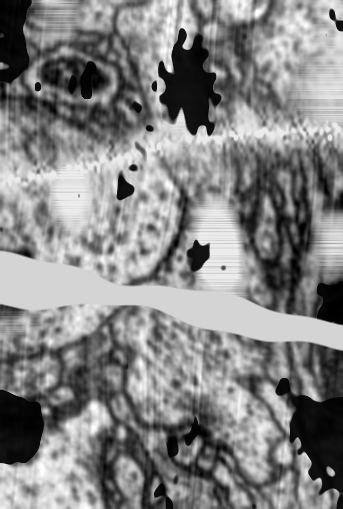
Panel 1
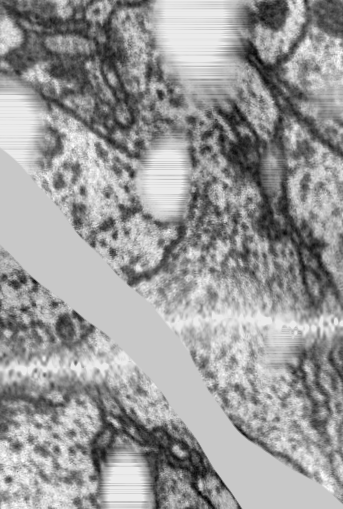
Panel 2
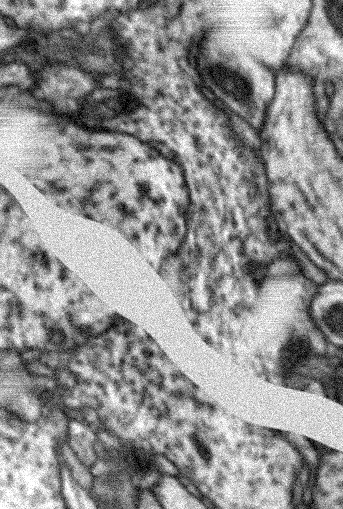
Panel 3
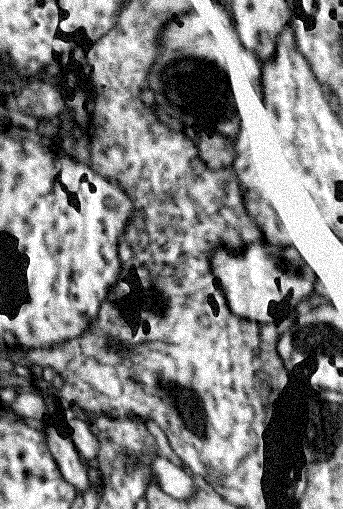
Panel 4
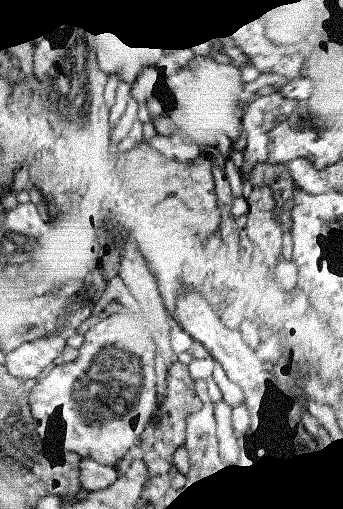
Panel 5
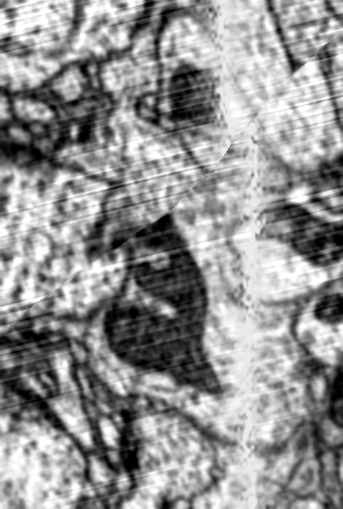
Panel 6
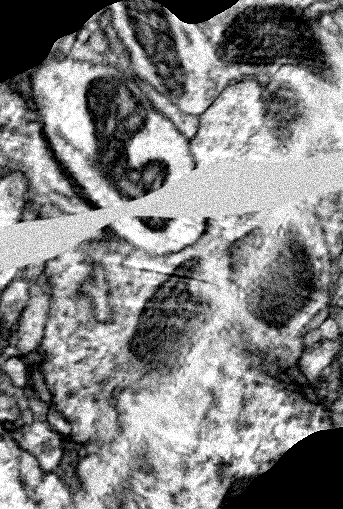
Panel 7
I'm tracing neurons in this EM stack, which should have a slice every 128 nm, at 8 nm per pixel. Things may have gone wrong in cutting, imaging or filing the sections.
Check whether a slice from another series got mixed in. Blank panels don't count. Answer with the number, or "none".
5

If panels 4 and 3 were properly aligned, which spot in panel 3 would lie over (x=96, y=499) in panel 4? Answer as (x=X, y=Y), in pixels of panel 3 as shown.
(x=89, y=508)

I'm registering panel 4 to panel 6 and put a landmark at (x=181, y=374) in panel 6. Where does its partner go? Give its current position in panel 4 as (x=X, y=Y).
(x=147, y=379)

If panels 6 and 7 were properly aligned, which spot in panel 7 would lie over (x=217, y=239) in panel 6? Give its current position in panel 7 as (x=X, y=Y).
(x=148, y=251)

